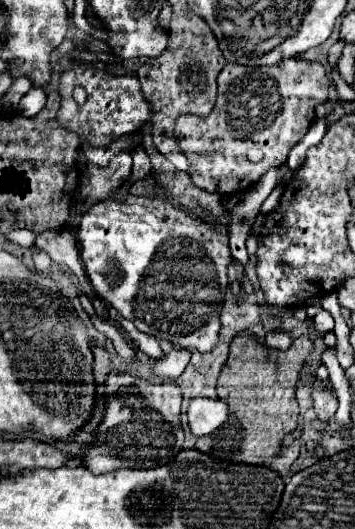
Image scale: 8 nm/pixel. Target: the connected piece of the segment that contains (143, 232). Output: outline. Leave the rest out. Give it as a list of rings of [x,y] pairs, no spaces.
[[[128,196],[126,200],[116,200],[116,198],[106,198],[106,200],[100,200],[92,204],[88,208],[88,212],[82,216],[80,220],[80,226],[78,226],[78,232],[76,232],[76,238],[78,238],[78,250],[80,250],[80,258],[84,262],[84,270],[88,268],[88,278],[96,290],[96,294],[106,302],[110,304],[112,308],[118,310],[118,314],[126,320],[132,320],[134,326],[148,334],[148,336],[154,336],[158,340],[166,340],[174,346],[180,346],[180,348],[186,348],[186,350],[198,350],[198,352],[210,352],[214,346],[216,346],[216,340],[218,340],[218,332],[220,332],[220,312],[224,308],[224,300],[220,300],[220,294],[224,296],[224,290],[228,290],[228,266],[232,264],[232,254],[230,254],[230,244],[228,244],[228,232],[226,232],[226,226],[218,224],[212,216],[212,212],[208,212],[206,208],[202,208],[198,202],[194,202],[194,206],[190,206],[190,210],[196,214],[196,216],[190,216],[186,210],[182,208],[176,208],[164,200],[158,200],[158,198],[148,198],[148,196]]]

